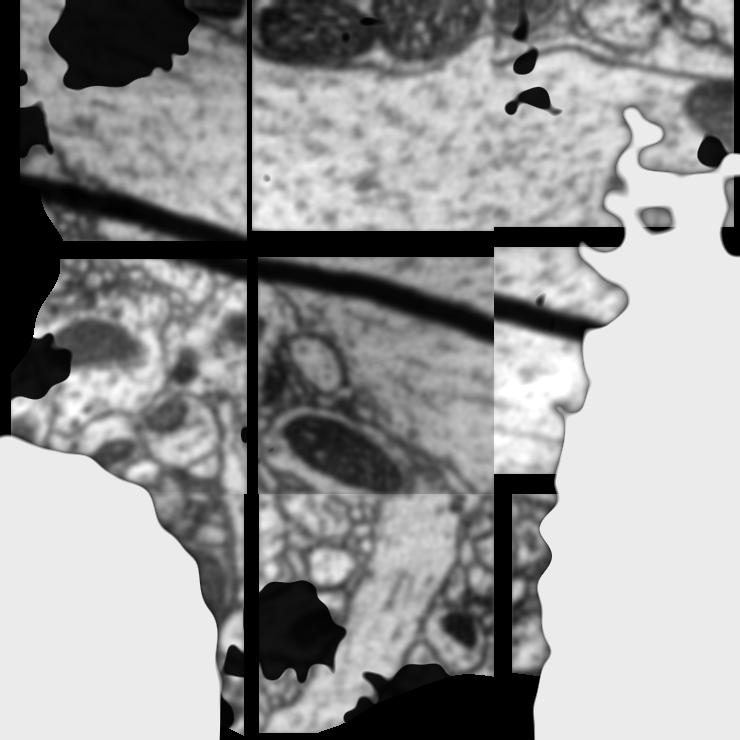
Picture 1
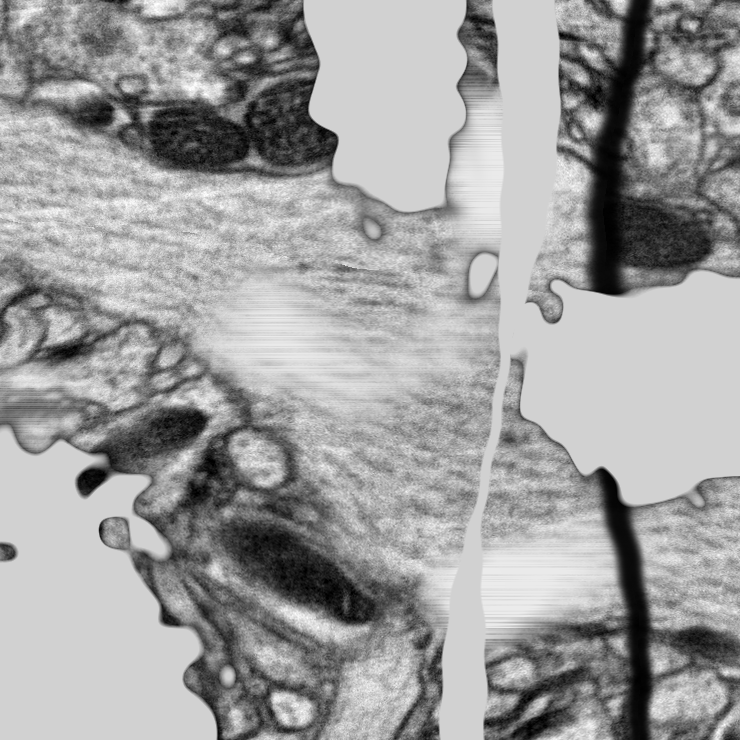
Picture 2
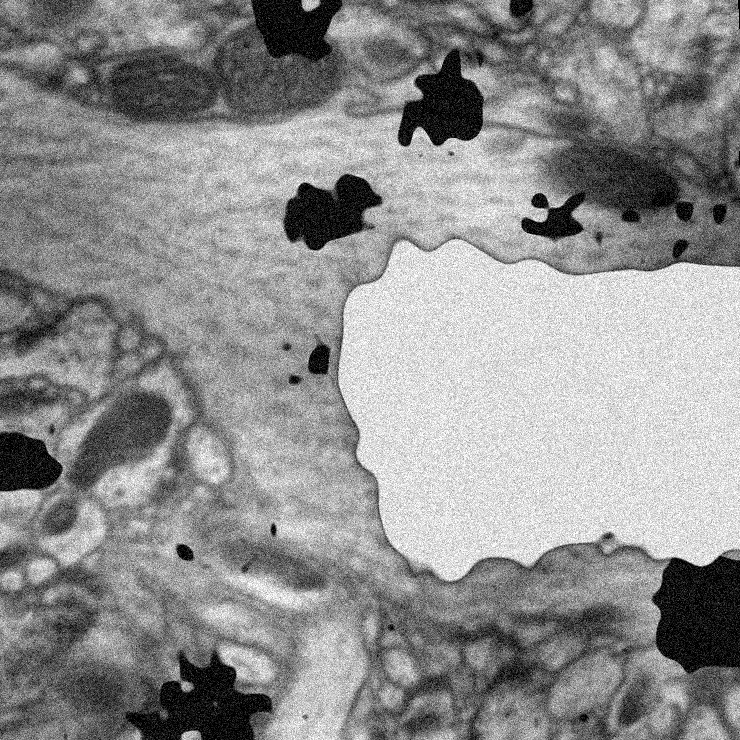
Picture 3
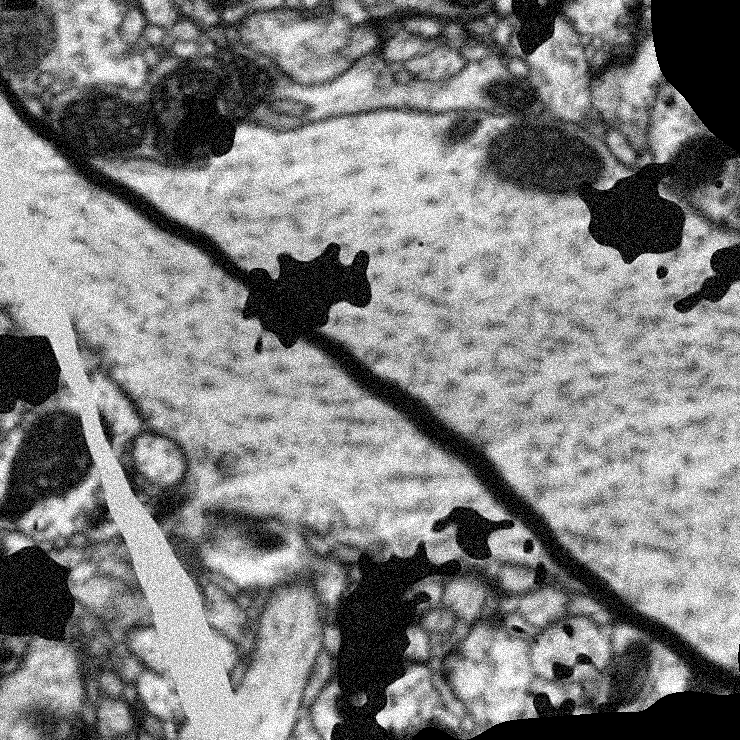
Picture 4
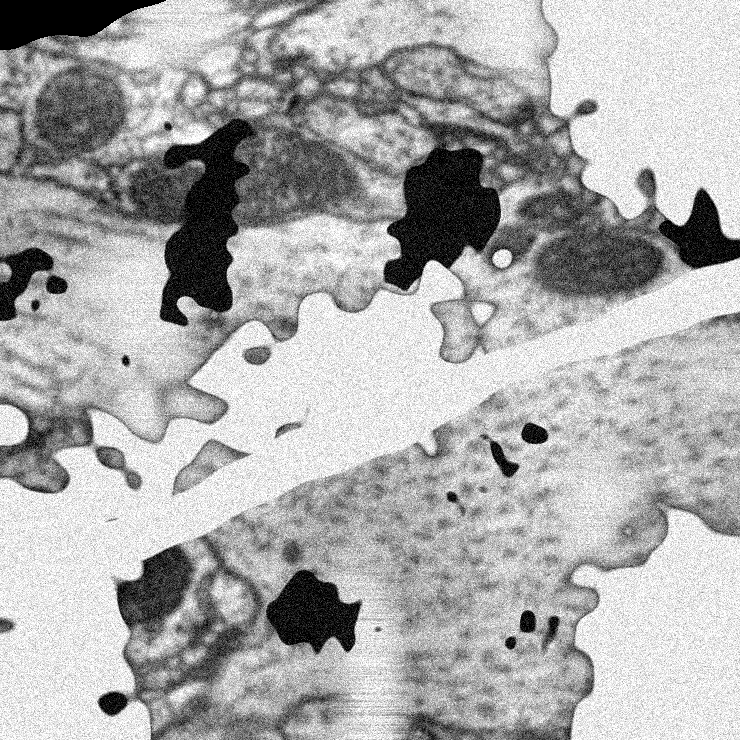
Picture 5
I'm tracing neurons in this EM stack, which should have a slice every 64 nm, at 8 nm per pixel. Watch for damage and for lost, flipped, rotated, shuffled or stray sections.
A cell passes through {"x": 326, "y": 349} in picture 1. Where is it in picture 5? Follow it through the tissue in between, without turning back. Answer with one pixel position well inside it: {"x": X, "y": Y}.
{"x": 235, "y": 601}

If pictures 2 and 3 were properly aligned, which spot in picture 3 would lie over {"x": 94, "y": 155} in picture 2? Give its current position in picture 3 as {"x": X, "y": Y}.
{"x": 48, "y": 120}

